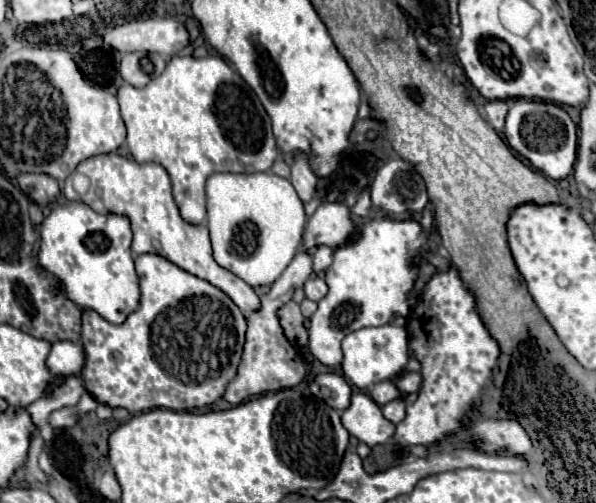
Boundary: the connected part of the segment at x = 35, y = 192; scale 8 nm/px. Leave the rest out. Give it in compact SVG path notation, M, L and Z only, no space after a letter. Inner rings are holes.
M21 173L17 175L19 189L37 205L47 205L57 201L59 197L59 183L55 177L37 175L37 173Z

